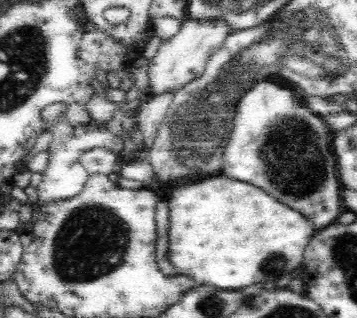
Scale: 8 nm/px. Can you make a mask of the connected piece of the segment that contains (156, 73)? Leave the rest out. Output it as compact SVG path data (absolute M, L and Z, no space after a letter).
M187 17L182 20L179 33L167 39L167 42L162 42L157 54L149 62L148 76L150 84L148 94L159 97L159 94L174 93L181 90L185 84L189 84L191 80L199 78L205 70L209 58L223 46L228 34L227 25L220 22L219 19L211 20L211 22L199 22Z

